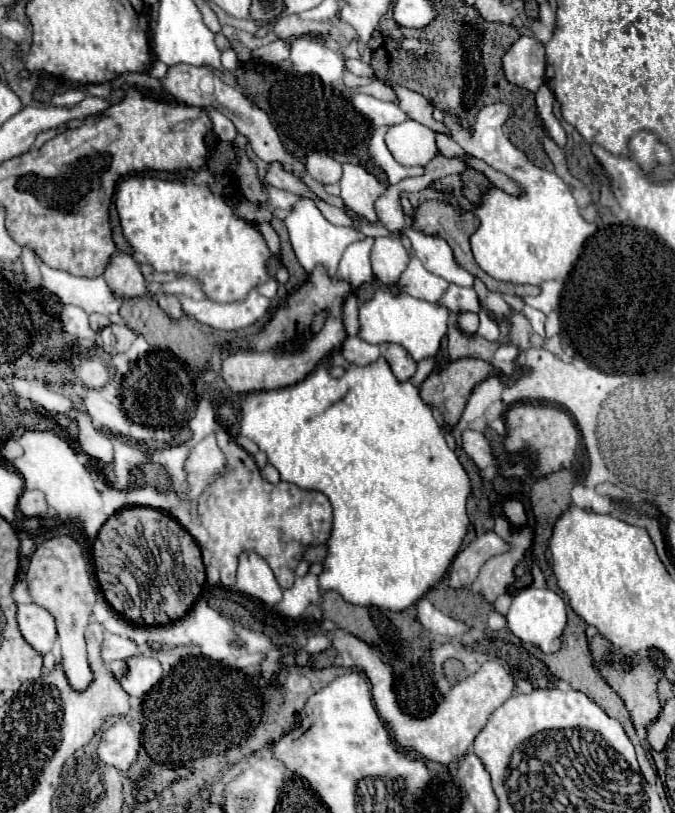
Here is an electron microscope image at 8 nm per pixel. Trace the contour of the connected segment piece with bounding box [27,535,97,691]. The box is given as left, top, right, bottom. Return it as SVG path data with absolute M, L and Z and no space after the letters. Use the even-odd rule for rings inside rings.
M57 535L41 543L31 555L31 563L27 569L27 585L29 585L33 603L45 607L55 617L59 645L61 645L61 663L63 663L65 675L73 689L83 691L93 681L93 673L87 663L83 633L89 623L89 615L93 613L91 609L97 599L97 593L91 585L89 563L83 557L79 543L71 535Z

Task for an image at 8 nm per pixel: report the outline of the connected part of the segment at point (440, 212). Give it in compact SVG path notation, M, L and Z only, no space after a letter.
M425 201L425 203L417 205L415 207L415 217L413 217L413 223L411 223L411 227L415 231L423 233L423 235L433 235L433 237L445 239L451 245L457 263L463 269L467 269L471 275L479 277L487 285L487 289L501 291L505 295L519 295L519 297L525 297L525 295L531 295L531 293L537 295L539 293L539 287L535 287L535 291L533 291L533 287L517 287L517 285L511 285L511 283L501 283L501 281L495 281L493 277L489 277L483 269L479 269L479 265L475 263L475 259L471 255L471 247L469 247L469 235L477 229L477 225L479 225L479 221L477 221L477 217L471 211L463 211L461 207L455 207L449 201Z

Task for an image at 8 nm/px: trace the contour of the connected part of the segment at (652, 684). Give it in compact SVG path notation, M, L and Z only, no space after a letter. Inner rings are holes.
M595 635L593 639L589 639L589 649L591 649L591 657L593 657L593 665L599 669L601 677L607 681L607 685L611 685L611 689L623 699L631 721L635 725L637 731L647 729L647 725L651 725L651 721L655 721L655 717L659 715L659 699L657 699L657 675L653 671L653 665L647 659L641 659L639 655L631 655L633 657L633 665L631 669L623 669L621 665L605 665L605 655L611 651L609 641L605 641L601 635Z

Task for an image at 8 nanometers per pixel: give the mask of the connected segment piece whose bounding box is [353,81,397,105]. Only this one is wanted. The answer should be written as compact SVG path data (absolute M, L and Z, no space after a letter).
M373 81L371 85L367 85L367 87L359 87L359 89L353 89L353 91L363 91L363 93L369 93L369 95L377 97L377 99L391 101L391 103L397 105L397 95L395 95L395 91L393 91L387 83L383 83L383 81Z

